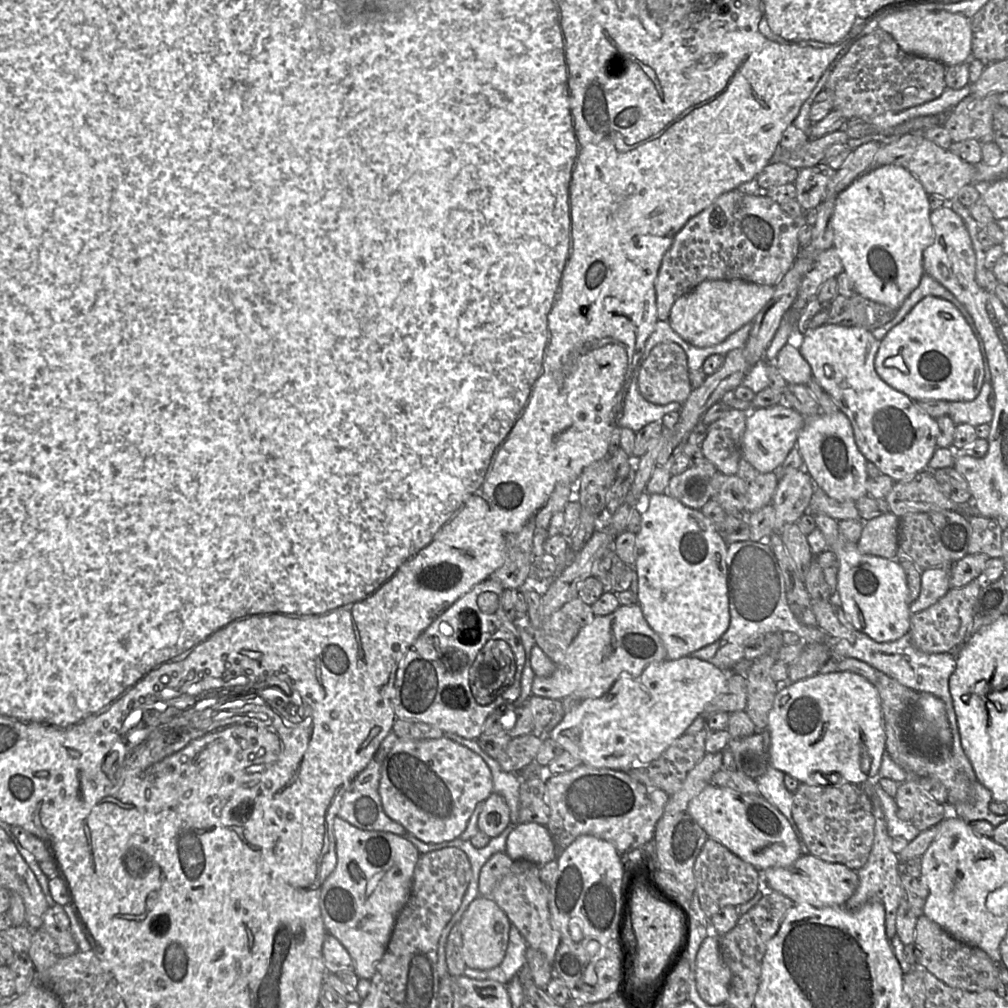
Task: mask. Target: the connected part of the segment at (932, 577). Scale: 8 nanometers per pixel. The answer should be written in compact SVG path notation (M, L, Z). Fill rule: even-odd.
M950 566L933 567L922 571L920 594L910 605L911 614L930 607L950 589Z

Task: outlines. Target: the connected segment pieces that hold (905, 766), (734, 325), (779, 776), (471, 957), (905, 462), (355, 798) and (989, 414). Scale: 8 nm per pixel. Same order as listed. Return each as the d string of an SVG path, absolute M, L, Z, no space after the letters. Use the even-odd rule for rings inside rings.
M831 658L823 666L820 673L837 671L850 671L861 675L877 688L886 733L886 752L907 773L907 779L922 777L938 779L947 789L946 806L948 809L950 806L971 798L971 782L953 757L952 749L942 749L936 740L917 741L911 733L911 721L916 717L918 692L900 684L897 680L856 658Z
M741 279L706 280L675 301L668 321L671 328L691 345L714 346L752 322L773 294L774 286L759 285Z
M768 765L765 774L755 780L758 785L760 795L764 797L771 805L776 807L787 818L797 836L802 855L810 854L807 846L804 843L802 834L792 817L794 793L791 793L786 788L784 784L784 775L785 773L782 771Z
M479 896L474 899L460 919L462 956L467 967L489 970L498 966L505 957L511 922L503 910L492 900Z
M823 324L804 334L799 351L809 363L813 377L833 398L838 409L848 417L856 445L867 461L872 462L882 474L890 476L895 482L905 481L927 469L937 449L939 428L936 419L921 410L907 395L895 390L879 377L874 366L879 346L880 341L867 329ZM827 364L834 370L832 377L827 377L824 373L824 365Z
M390 732L384 738L366 768L357 775L357 777L353 780L349 788L344 793L338 812L338 817L365 831L385 831L392 832L397 835L411 834L407 833L407 830L400 823L392 820L385 813L379 794L382 764L387 754L390 752L398 739L398 736L394 732Z
M984 382L974 400L950 402L948 416L956 425L970 424L976 427L981 424L990 424L993 418L993 408L989 404L991 393L991 383Z

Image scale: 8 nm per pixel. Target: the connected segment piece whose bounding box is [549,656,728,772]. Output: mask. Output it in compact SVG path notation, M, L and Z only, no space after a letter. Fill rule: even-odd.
M684 656L677 660L664 659L659 662L651 663L639 676L619 677L611 689L599 698L584 699L578 706L574 707L568 713L565 713L563 719L550 731L549 737L559 743L562 748L568 751L575 758L580 759L582 764L596 768L610 768L617 771L628 772L632 768L642 767L657 759L677 738L685 734L687 727L694 719L703 714L703 711L712 700L725 691L728 674L722 671L710 662Z

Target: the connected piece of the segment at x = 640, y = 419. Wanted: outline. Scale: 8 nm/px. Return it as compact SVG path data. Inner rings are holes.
M640 363L635 367L631 381L625 391L618 425L628 427L637 432L645 425L661 421L662 417L674 410L680 411L682 403L670 402L658 405L645 400L638 389Z

